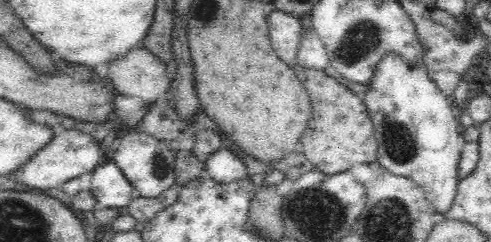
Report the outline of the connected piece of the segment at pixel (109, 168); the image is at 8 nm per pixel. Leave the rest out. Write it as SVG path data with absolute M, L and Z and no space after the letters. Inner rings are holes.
M103 160L101 164L94 168L90 191L98 200L98 204L105 208L121 208L127 206L134 199L131 197L131 194L133 194L132 184L113 160Z

